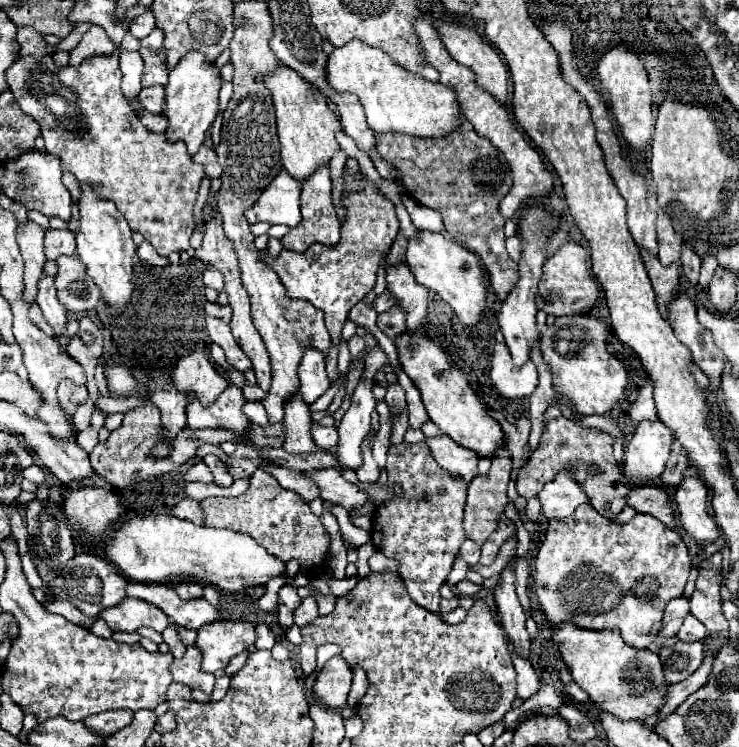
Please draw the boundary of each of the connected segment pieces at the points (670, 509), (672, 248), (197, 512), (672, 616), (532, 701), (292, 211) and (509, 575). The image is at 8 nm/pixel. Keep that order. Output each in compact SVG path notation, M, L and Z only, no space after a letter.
M638 486L628 496L628 506L632 506L636 512L650 514L658 518L660 522L668 524L672 530L676 530L676 518L674 518L674 506L670 502L670 496L664 488L658 486Z
M658 210L656 220L656 232L658 232L658 258L662 266L674 264L680 260L680 248L682 248L682 234L672 224L672 218Z
M184 498L178 506L174 506L174 508L172 508L172 516L176 516L176 518L186 518L186 520L198 524L198 526L204 526L204 510L202 510L202 506L200 506L196 500L192 500L192 498Z
M678 596L674 600L670 600L666 604L666 612L664 612L664 620L662 620L662 632L658 636L658 640L652 644L652 648L660 648L660 644L670 638L670 636L676 636L678 628L682 626L684 618L690 614L690 604L688 604L688 598L686 596Z
M540 682L540 688L538 692L534 692L528 700L524 700L524 704L520 708L524 708L524 712L534 712L538 708L544 708L544 706L550 706L550 708L558 708L562 704L562 696L556 692L556 688L552 684L546 684L546 682Z
M282 170L260 194L254 206L246 210L246 218L250 224L270 222L270 224L286 224L290 228L298 226L300 182L294 180L286 170Z
M508 562L504 566L504 570L500 572L500 580L494 588L494 600L496 600L498 614L500 614L500 624L508 636L508 640L514 644L514 648L520 656L528 658L530 656L530 636L524 626L524 622L526 622L524 608L520 606L520 600L516 596L514 572L516 572L516 564Z

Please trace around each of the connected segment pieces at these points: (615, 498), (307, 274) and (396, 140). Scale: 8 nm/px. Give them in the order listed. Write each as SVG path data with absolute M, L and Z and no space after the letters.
M560 416L556 420L546 422L544 434L540 438L540 446L518 472L518 478L516 478L518 496L522 496L526 500L534 498L544 488L546 482L556 478L556 474L560 470L570 470L572 478L586 492L592 508L600 516L614 520L626 508L626 496L630 492L630 484L624 480L622 470L620 470L618 462L614 460L612 446L614 446L614 440L606 432L602 432L598 428L584 428L578 420Z
M346 168L342 172L344 180L344 196L342 206L346 208L344 222L340 226L340 240L334 246L312 244L304 252L282 250L280 256L270 256L268 252L258 252L260 262L268 264L280 278L286 288L286 296L294 300L306 300L314 308L322 310L326 316L326 328L334 340L334 348L330 350L326 370L330 378L336 378L336 358L338 358L338 342L342 326L348 318L348 312L354 304L358 304L376 284L376 270L384 258L386 248L394 242L398 234L398 216L394 204L378 190L374 182L370 182L364 174L360 178L352 176Z
M466 120L456 132L444 138L412 138L398 132L378 134L378 152L386 162L396 166L402 184L418 204L442 214L446 234L482 258L490 274L490 284L500 302L504 302L518 280L518 264L510 260L504 248L506 220L498 212L500 200L512 186L512 172L504 154L488 138L478 136Z

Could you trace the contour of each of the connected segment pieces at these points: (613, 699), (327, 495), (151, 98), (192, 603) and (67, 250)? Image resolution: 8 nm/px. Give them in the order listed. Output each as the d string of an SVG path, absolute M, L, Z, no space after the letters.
M556 624L552 628L552 644L558 646L564 664L568 666L574 682L590 694L590 700L614 714L620 720L644 722L654 716L666 702L668 682L664 678L658 652L628 646L618 628L610 630L586 630L576 624Z
M336 468L312 470L312 472L308 472L308 476L318 484L320 496L326 502L340 504L346 510L356 510L356 508L364 506L368 500L366 492L362 492L356 484L346 482Z
M154 86L154 88L142 88L140 92L140 102L144 106L144 110L152 112L152 114L162 114L166 100L164 100L164 88L162 86Z
M130 582L126 594L158 606L174 624L198 630L204 624L220 618L220 612L204 598L182 600L170 584L134 584Z
M48 230L44 238L44 250L46 250L46 258L75 255L74 234L70 230Z

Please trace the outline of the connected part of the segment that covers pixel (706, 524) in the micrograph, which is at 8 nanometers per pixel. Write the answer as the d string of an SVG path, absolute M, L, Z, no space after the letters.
M696 476L684 478L674 494L680 524L696 542L716 540L720 536L716 522L706 514L706 496L706 484L702 484Z

